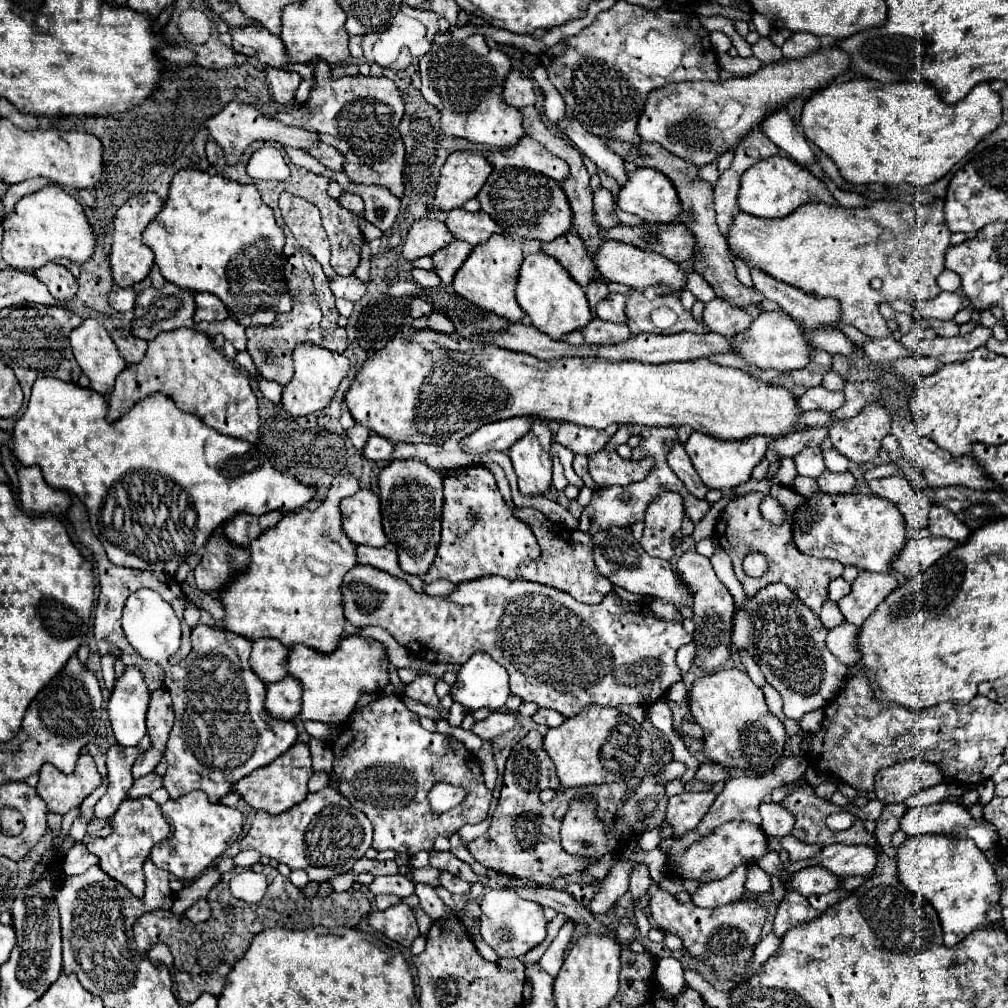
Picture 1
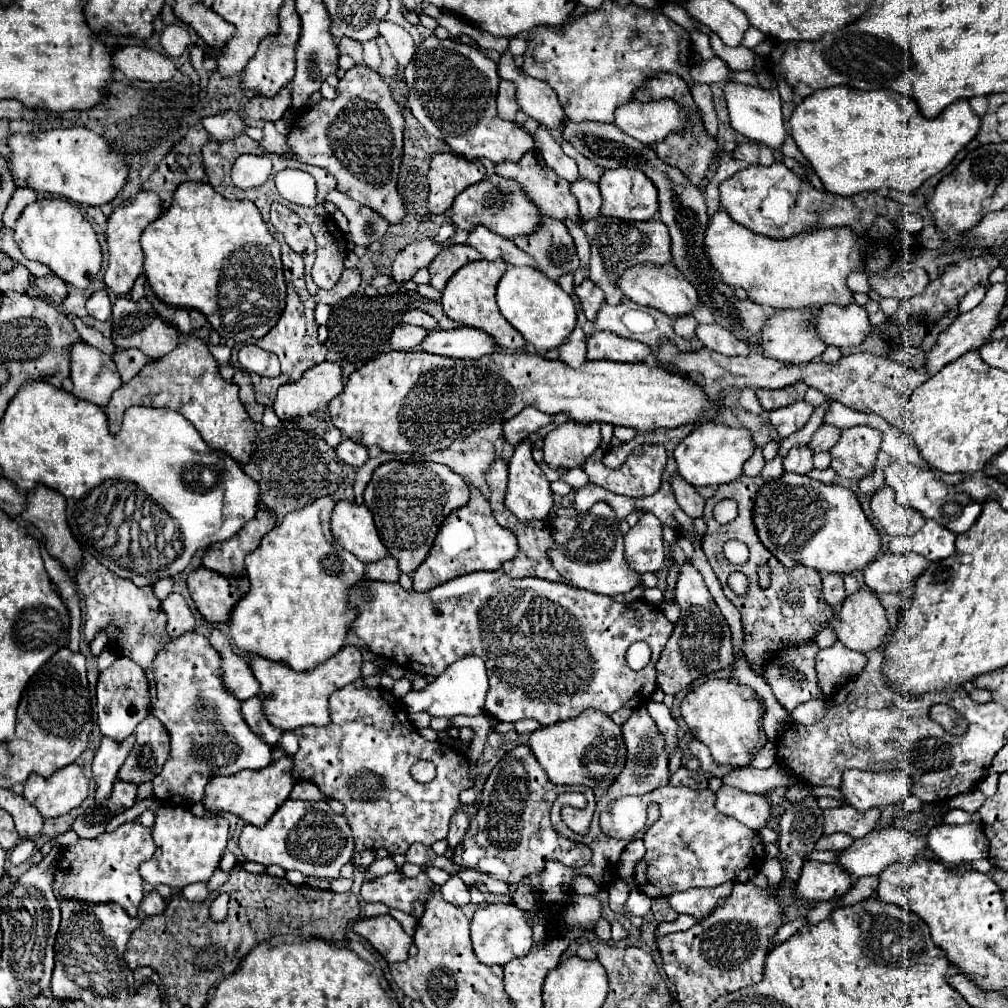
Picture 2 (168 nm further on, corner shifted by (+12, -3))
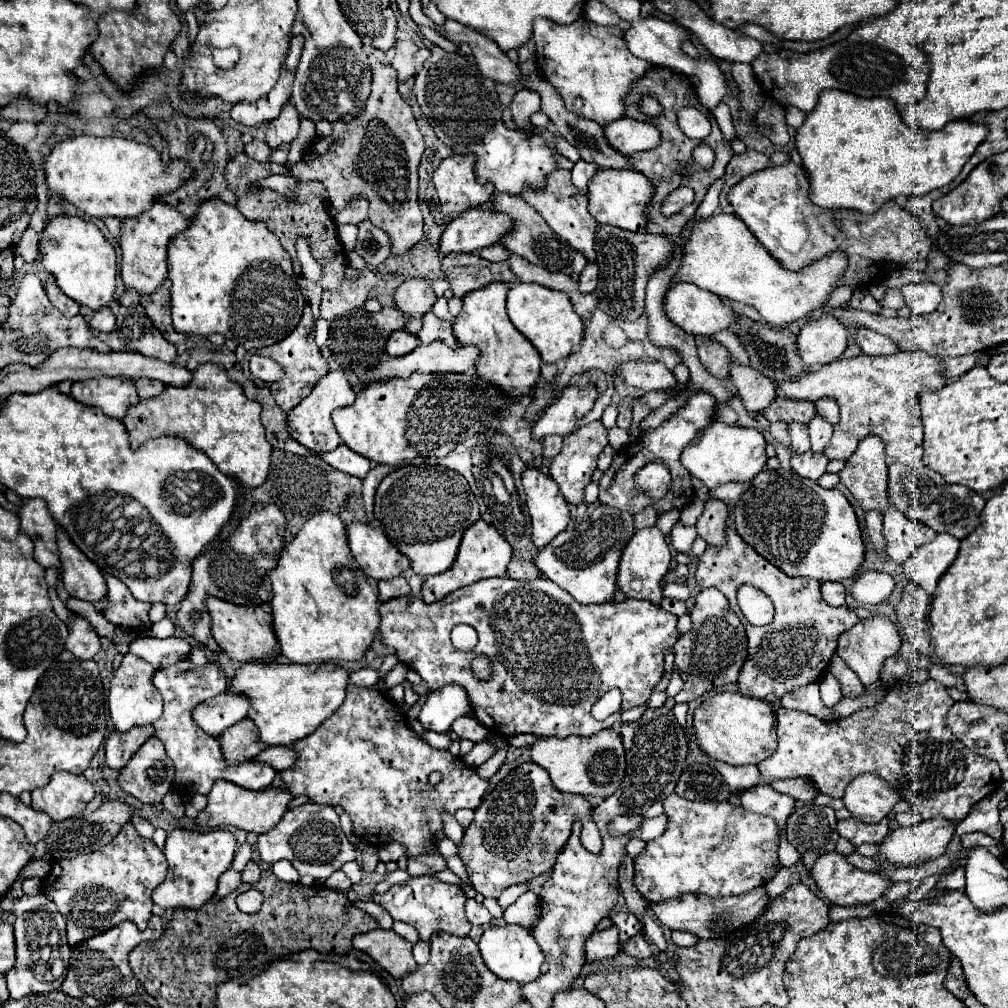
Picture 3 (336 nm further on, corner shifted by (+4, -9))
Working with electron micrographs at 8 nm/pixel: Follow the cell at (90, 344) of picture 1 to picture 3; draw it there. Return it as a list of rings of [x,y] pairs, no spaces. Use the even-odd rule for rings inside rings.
[[[99,376],[73,382],[73,398],[87,406],[97,406],[107,416],[119,420],[125,418],[129,404],[137,404],[139,400],[135,382],[119,376]]]

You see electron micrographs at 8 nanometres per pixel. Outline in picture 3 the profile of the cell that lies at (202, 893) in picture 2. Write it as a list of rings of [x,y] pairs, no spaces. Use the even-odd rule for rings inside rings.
[[[229,868],[229,870],[219,878],[217,892],[213,894],[211,900],[223,900],[223,898],[229,896],[233,890],[237,890],[239,884],[241,884],[241,876],[239,876],[237,872],[233,872],[233,868]]]

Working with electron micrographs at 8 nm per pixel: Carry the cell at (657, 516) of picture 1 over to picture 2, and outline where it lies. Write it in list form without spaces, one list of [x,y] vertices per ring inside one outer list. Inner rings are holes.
[[[643,514],[625,534],[625,558],[637,574],[657,572],[665,562],[661,522],[655,514]]]

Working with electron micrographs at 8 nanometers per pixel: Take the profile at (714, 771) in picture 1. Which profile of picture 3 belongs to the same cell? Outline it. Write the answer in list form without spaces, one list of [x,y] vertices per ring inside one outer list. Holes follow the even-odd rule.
[[[787,778],[787,780],[771,780],[767,782],[773,790],[781,792],[781,794],[787,794],[795,800],[801,800],[801,802],[809,802],[817,796],[817,790],[813,786],[811,780],[807,778]]]

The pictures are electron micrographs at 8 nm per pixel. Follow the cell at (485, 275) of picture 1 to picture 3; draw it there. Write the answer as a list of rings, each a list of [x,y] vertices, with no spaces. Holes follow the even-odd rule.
[[[491,282],[489,286],[483,286],[475,292],[469,292],[463,298],[463,308],[453,324],[453,334],[461,344],[473,344],[481,350],[481,358],[477,362],[477,376],[481,376],[485,382],[501,386],[509,396],[531,396],[531,388],[539,382],[539,370],[541,370],[541,356],[525,340],[513,324],[507,320],[505,312],[505,298],[507,298],[509,286],[505,282]]]

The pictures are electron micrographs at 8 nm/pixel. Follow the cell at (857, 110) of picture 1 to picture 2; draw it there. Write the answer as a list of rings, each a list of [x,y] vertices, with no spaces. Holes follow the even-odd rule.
[[[833,86],[807,96],[793,110],[789,124],[797,148],[821,178],[825,190],[839,196],[853,196],[859,192],[879,190],[883,186],[901,192],[915,192],[927,178],[939,174],[955,158],[955,154],[973,140],[981,126],[981,118],[971,110],[969,100],[957,100],[937,118],[927,120],[917,110],[915,102],[895,90],[861,92],[845,86]]]

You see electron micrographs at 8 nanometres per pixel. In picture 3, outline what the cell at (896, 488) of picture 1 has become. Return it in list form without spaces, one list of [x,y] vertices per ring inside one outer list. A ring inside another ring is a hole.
[[[893,504],[883,514],[883,538],[887,544],[887,554],[897,564],[905,564],[909,556],[921,546],[937,536],[929,526],[909,520],[903,512],[899,512]]]

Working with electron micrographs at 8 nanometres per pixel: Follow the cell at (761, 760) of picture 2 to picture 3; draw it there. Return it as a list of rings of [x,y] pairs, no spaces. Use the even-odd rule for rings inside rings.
[[[715,762],[715,770],[725,778],[731,792],[743,792],[757,786],[761,780],[757,766],[731,766],[725,762]]]

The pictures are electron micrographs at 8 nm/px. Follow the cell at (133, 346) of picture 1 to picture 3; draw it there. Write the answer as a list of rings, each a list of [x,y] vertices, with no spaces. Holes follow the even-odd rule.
[[[139,378],[135,380],[135,386],[137,386],[137,394],[139,398],[149,398],[149,396],[157,396],[163,388],[163,382],[159,380],[147,380],[147,378]]]

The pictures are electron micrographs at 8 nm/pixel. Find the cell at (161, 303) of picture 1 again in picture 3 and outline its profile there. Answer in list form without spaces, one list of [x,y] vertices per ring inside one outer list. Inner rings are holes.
[[[141,304],[131,308],[119,306],[117,334],[125,342],[127,350],[139,352],[143,356],[151,356],[163,362],[173,362],[177,356],[177,348],[161,336]]]

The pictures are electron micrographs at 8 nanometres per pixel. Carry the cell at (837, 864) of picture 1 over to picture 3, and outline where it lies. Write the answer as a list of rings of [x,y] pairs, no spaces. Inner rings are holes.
[[[935,816],[933,820],[925,820],[925,822],[921,822],[917,826],[909,826],[909,828],[899,826],[897,830],[889,832],[885,836],[885,840],[879,844],[877,858],[881,862],[887,862],[887,864],[893,864],[893,866],[899,866],[899,868],[921,866],[925,862],[939,858],[945,852],[945,846],[949,844],[953,832],[955,832],[953,824],[947,818],[941,818],[941,816]]]

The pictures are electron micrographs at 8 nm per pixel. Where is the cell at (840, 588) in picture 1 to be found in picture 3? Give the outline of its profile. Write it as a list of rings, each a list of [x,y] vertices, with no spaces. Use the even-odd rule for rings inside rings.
[[[823,582],[821,584],[821,592],[827,604],[831,606],[845,606],[845,586],[841,582]]]

